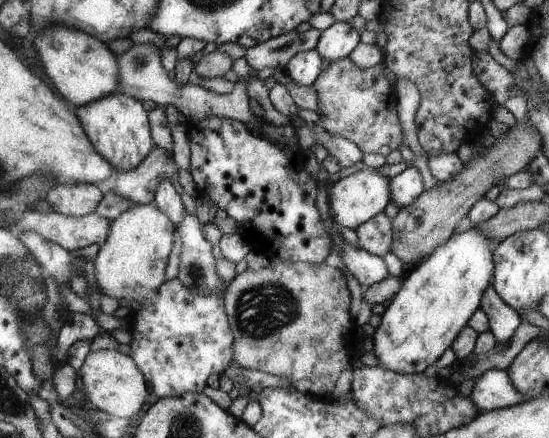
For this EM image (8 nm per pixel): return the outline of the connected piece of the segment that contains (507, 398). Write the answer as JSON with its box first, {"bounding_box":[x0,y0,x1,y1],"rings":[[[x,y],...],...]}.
{"bounding_box":[468,369,525,412],"rings":[[[487,369],[476,378],[468,397],[479,412],[502,409],[525,401],[519,390],[512,385],[505,369]]]}

